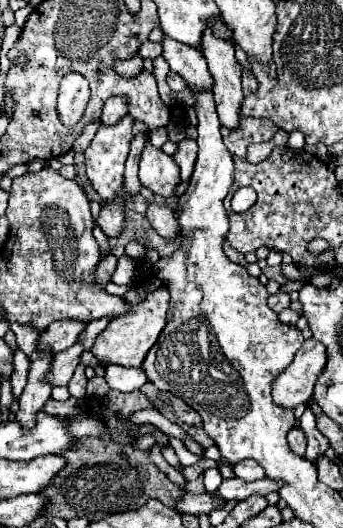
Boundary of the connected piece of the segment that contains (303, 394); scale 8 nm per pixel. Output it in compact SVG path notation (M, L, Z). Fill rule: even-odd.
M310 338L296 352L294 362L276 378L272 396L276 404L284 408L296 408L312 398L314 384L326 368L326 348L318 340Z

